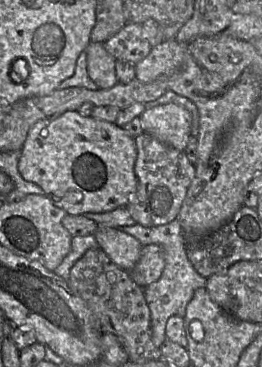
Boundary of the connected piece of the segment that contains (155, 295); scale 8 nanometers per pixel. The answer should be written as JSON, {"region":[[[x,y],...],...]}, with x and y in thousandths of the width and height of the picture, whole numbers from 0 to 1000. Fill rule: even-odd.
{"region":[[[679,597],[588,619],[553,619],[519,608],[504,616],[450,621],[515,646],[546,673],[569,665],[599,665],[626,681],[630,728],[611,757],[546,790],[573,842],[580,926],[599,946],[611,946],[637,924],[630,910],[637,872],[660,858],[702,866],[714,831],[737,812],[744,793],[771,782],[782,785],[790,760],[744,736],[714,700],[714,654]]]}

